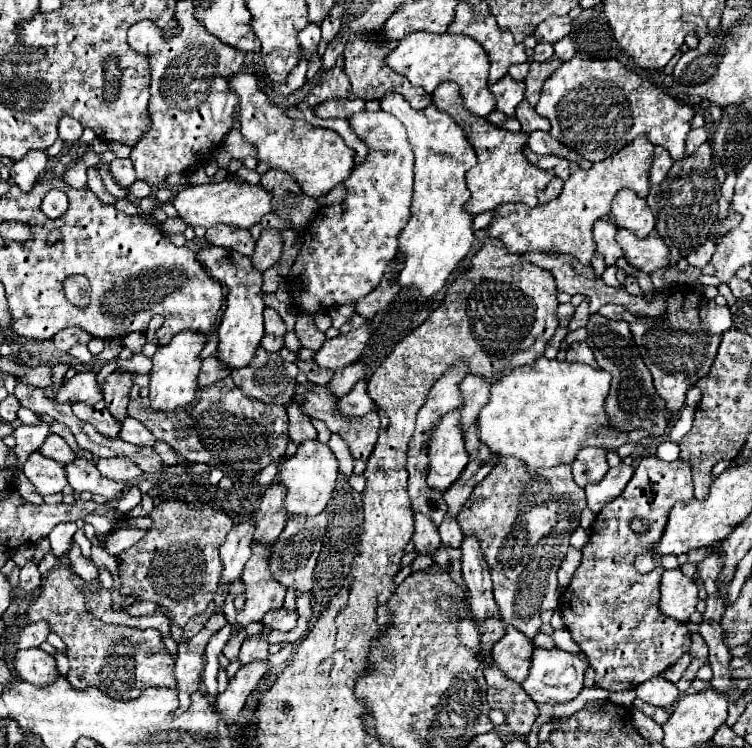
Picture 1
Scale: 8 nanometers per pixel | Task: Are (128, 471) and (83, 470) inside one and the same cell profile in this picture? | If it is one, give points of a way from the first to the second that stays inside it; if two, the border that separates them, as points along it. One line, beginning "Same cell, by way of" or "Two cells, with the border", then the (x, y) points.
Two cells, with the border (96, 461), (96, 467), (104, 477), (107, 477), (108, 479), (113, 479), (114, 481), (129, 482), (130, 485)

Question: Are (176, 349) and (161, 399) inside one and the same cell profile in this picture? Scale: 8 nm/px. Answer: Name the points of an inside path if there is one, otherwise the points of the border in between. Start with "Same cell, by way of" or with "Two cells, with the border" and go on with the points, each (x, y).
Same cell, by way of (171, 363), (173, 377), (162, 390)

